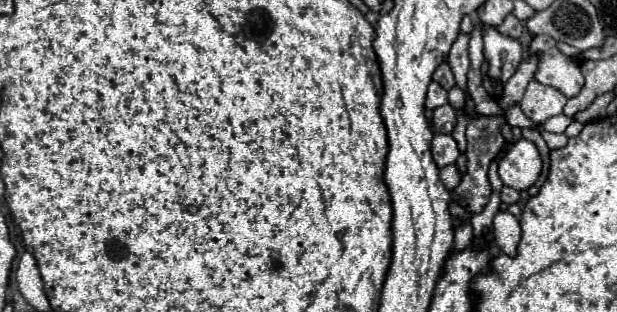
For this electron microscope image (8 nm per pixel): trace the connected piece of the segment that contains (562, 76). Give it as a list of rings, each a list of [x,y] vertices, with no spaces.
[[[534,36],[528,44],[528,54],[540,56],[538,68],[534,72],[536,82],[554,86],[566,98],[574,98],[580,92],[580,86],[584,86],[580,64],[574,58],[562,54],[552,36]]]

